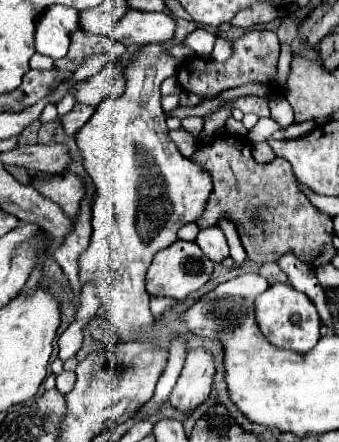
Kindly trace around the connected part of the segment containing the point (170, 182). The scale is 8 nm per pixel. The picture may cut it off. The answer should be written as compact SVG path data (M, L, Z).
M143 44L123 68L123 94L115 98L105 98L97 106L85 128L75 134L77 146L83 156L83 166L95 186L95 202L91 208L93 236L87 252L79 260L79 268L81 276L85 276L85 282L97 284L99 298L105 298L107 330L117 332L121 338L133 338L133 334L137 334L139 330L147 330L153 326L149 294L145 292L145 268L151 264L155 252L167 248L177 240L177 230L183 224L195 222L197 216L201 216L213 188L209 172L193 164L189 158L181 156L181 152L169 138L169 128L165 126L165 112L159 104L159 88L165 78L177 74L179 64L181 60L167 54L165 44Z

